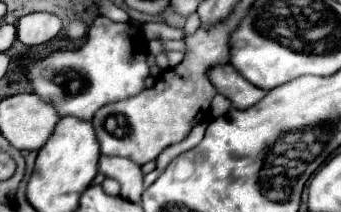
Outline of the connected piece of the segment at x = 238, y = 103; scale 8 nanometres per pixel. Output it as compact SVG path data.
M221 65L221 69L211 69L209 77L213 85L217 85L217 91L225 95L237 109L247 109L267 95L265 89L251 85L233 65Z

